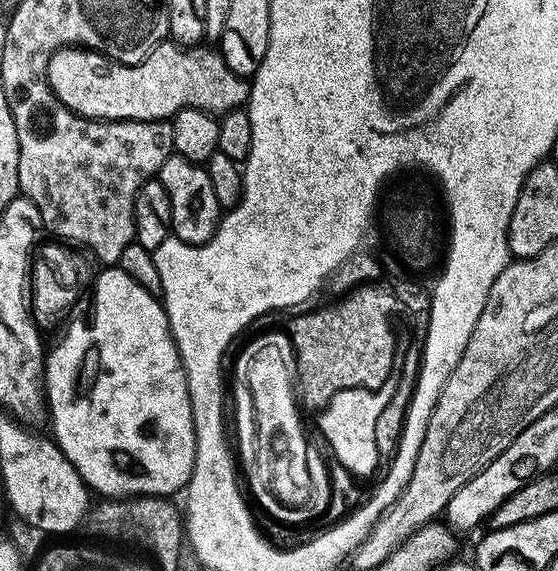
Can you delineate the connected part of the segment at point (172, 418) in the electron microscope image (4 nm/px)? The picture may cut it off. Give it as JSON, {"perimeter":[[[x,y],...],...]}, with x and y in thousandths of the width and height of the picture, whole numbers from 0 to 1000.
{"perimeter":[[[192,464],[183,469],[185,476],[172,480],[167,489],[167,508],[170,506],[170,539],[163,545],[163,594],[156,594],[156,573],[149,566],[134,567],[127,566],[120,573],[120,581],[100,597],[99,602],[90,602],[88,613],[81,622],[81,634],[77,639],[77,681],[81,687],[81,697],[84,701],[84,727],[88,729],[88,741],[91,734],[91,755],[99,776],[109,786],[109,793],[116,793],[116,800],[131,816],[138,821],[138,828],[156,848],[158,855],[165,862],[179,860],[177,867],[185,870],[240,870],[256,867],[287,867],[287,869],[312,869],[312,860],[326,862],[333,855],[335,848],[342,844],[342,820],[349,814],[349,753],[346,751],[346,723],[342,722],[342,711],[339,709],[339,674],[332,667],[332,646],[324,639],[324,625],[321,623],[321,613],[317,604],[310,597],[306,588],[306,578],[303,576],[303,562],[299,560],[299,545],[292,538],[290,529],[283,522],[278,524],[233,482],[228,475],[219,475],[219,466],[213,464]]]}

